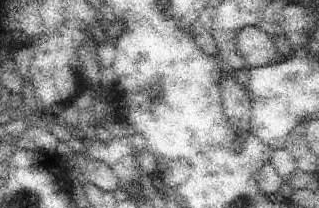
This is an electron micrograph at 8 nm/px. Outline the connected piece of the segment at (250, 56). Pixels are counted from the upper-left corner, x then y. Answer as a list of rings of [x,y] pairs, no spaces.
[[[247,25],[237,33],[236,45],[241,56],[244,56],[246,67],[267,67],[281,58],[273,40],[258,25]]]

